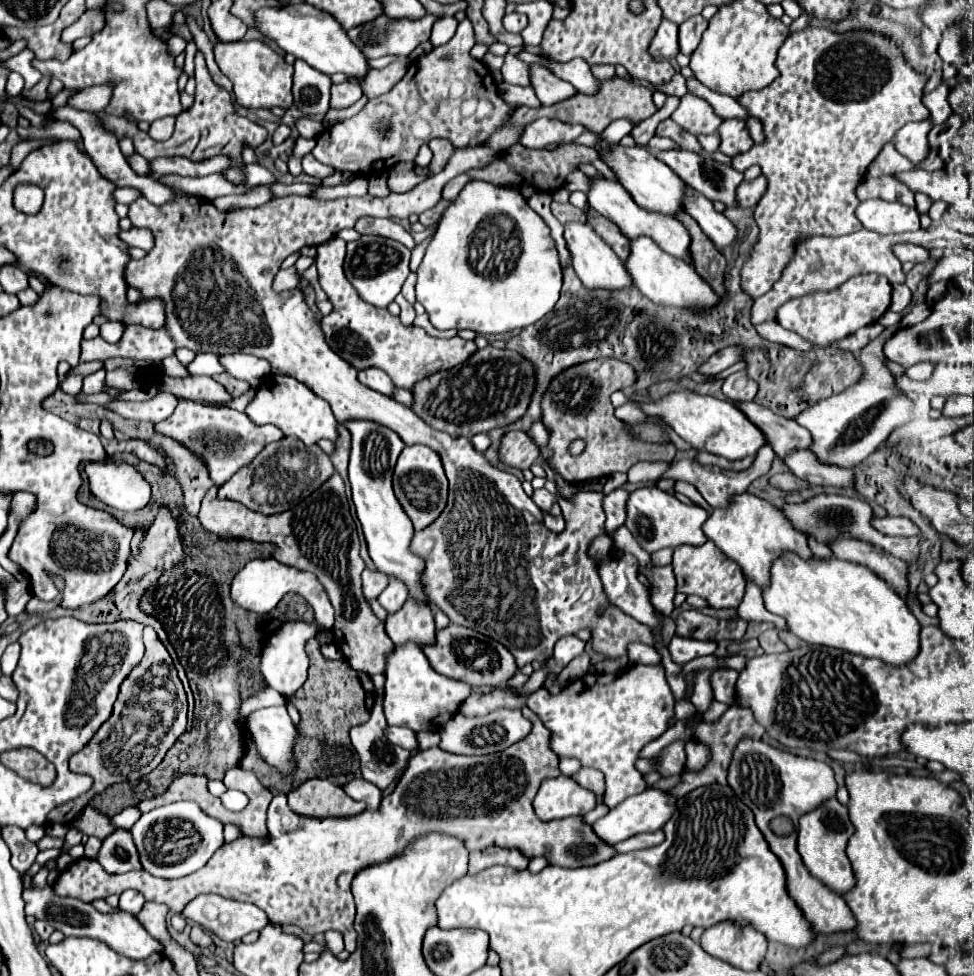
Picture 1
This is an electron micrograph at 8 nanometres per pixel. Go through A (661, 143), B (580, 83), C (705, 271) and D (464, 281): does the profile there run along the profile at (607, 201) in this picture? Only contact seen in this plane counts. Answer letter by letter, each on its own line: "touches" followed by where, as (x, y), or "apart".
A: apart
B: apart
C: touches (688, 234)
D: apart

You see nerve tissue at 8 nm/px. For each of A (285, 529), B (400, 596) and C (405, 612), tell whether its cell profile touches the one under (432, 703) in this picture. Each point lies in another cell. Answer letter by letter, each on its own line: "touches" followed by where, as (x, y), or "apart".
A: touches (386, 657)
B: apart
C: touches (407, 642)

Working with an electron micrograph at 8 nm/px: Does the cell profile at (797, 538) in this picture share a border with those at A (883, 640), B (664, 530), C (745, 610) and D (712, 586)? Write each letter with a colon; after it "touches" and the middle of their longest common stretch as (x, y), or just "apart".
A: touches (777, 556)
B: touches (702, 528)
C: touches (755, 582)
D: touches (727, 556)

